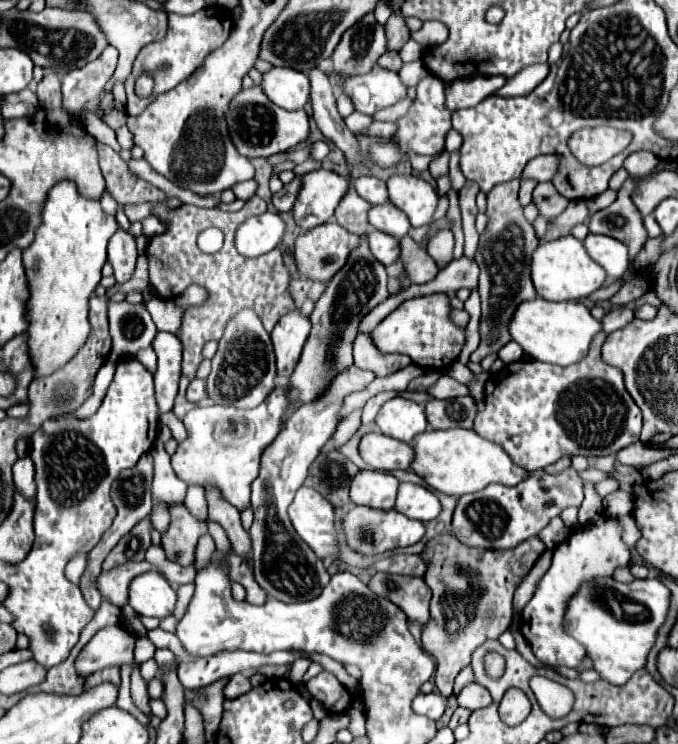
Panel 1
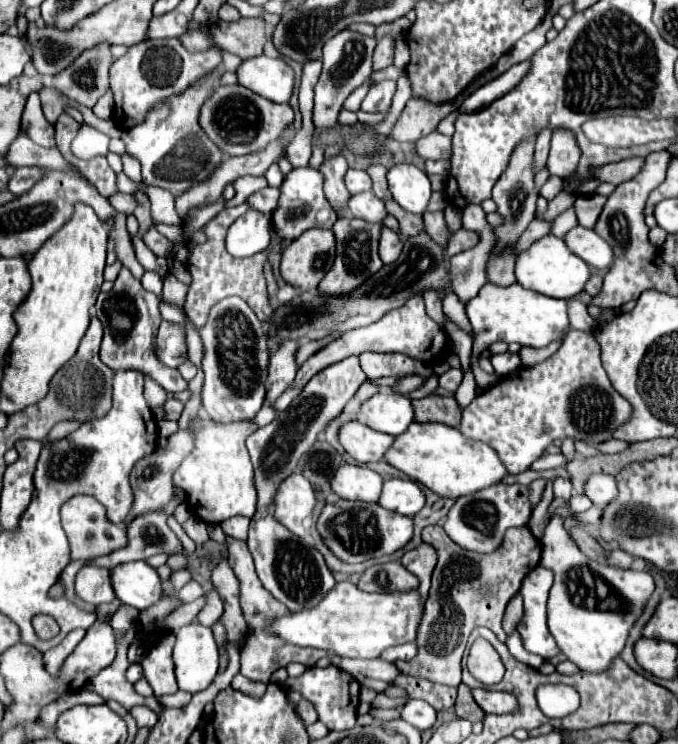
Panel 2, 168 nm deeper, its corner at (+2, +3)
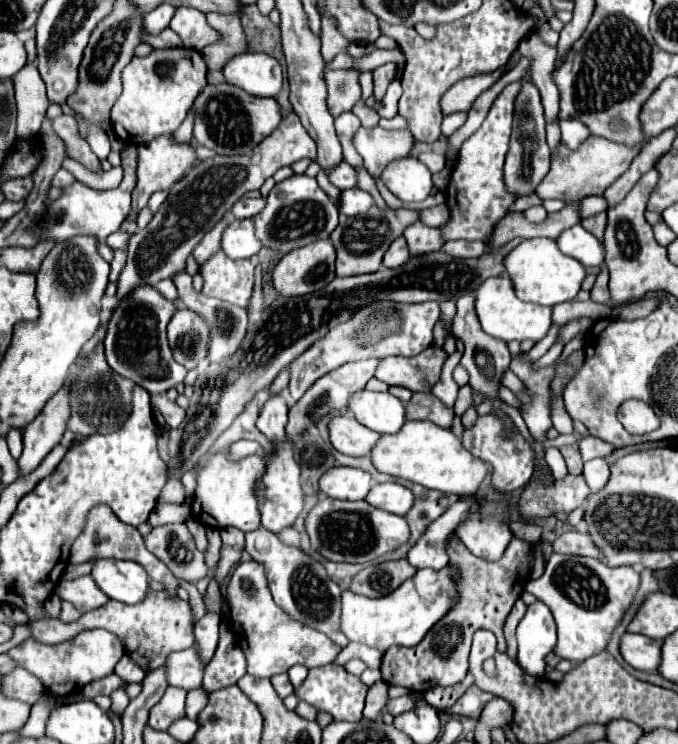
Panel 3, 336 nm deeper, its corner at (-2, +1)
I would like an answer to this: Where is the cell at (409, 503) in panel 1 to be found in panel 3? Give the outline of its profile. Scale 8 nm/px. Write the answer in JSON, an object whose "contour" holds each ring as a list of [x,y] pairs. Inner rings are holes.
{"contour":[[[387,482],[373,486],[365,500],[371,506],[377,506],[377,510],[405,516],[409,512],[409,506],[413,506],[413,492],[397,482]]]}

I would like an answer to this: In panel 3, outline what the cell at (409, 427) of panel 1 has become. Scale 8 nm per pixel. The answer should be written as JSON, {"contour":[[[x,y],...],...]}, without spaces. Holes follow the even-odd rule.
{"contour":[[[361,390],[349,400],[353,418],[379,434],[397,434],[405,424],[405,406],[389,392]]]}

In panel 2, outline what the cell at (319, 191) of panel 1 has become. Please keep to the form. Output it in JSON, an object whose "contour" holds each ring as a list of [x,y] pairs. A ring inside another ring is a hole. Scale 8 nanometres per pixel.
{"contour":[[[311,166],[307,168],[293,168],[283,184],[281,184],[281,198],[279,206],[273,212],[273,226],[279,236],[287,240],[295,240],[309,228],[331,228],[337,220],[337,214],[333,212],[331,204],[325,200],[323,194],[323,174],[321,170],[315,170]]]}

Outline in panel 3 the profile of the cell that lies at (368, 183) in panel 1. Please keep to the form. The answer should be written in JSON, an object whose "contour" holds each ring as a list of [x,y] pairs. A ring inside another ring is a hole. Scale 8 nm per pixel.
{"contour":[[[343,160],[341,166],[335,166],[331,172],[327,172],[327,178],[333,186],[337,186],[339,190],[345,190],[345,188],[353,188],[355,186],[355,170]]]}

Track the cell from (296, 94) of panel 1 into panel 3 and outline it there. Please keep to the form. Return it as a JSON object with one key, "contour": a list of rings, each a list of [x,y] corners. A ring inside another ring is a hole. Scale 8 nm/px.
{"contour":[[[261,52],[233,56],[221,72],[229,84],[239,86],[253,96],[277,96],[283,86],[281,64]]]}

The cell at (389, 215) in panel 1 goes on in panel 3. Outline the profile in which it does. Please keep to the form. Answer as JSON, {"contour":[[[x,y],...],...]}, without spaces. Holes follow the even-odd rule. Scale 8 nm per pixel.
{"contour":[[[361,188],[343,190],[339,196],[339,212],[345,216],[357,216],[373,206],[373,196]]]}

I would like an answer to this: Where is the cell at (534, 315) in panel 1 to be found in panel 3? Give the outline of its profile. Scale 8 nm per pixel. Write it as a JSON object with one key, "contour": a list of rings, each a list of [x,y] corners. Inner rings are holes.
{"contour":[[[505,274],[497,276],[497,278],[487,278],[477,290],[473,290],[473,294],[475,294],[475,312],[481,322],[481,328],[483,328],[483,332],[487,332],[493,338],[499,338],[503,342],[511,342],[511,340],[539,342],[551,326],[551,308],[541,306],[541,304],[521,302],[515,296],[513,284],[509,282],[509,278]]]}

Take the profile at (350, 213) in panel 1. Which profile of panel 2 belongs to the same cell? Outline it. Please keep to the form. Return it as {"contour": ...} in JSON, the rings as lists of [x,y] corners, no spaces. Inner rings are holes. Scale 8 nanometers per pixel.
{"contour":[[[343,156],[329,158],[321,164],[319,168],[325,176],[325,196],[329,204],[335,208],[339,218],[347,216],[347,202],[349,202],[349,190],[345,188],[345,172],[347,172],[347,162]]]}

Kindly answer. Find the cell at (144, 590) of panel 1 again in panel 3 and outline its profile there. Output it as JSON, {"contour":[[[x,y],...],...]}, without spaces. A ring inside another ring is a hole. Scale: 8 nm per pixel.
{"contour":[[[95,558],[91,578],[111,600],[119,600],[123,604],[141,602],[149,590],[147,572],[131,560]]]}

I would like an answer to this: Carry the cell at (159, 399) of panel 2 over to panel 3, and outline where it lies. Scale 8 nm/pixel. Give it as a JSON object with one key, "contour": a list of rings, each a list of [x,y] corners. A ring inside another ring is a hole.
{"contour":[[[157,394],[157,396],[153,398],[153,404],[161,410],[161,414],[165,416],[165,422],[169,424],[169,428],[177,428],[177,426],[183,422],[185,410],[183,410],[181,406],[173,404],[165,394]]]}

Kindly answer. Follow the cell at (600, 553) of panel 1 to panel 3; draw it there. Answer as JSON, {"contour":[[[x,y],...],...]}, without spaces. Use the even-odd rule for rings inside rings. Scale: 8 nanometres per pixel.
{"contour":[[[535,602],[527,608],[525,618],[517,626],[519,654],[517,660],[521,668],[531,676],[543,676],[545,656],[553,652],[555,646],[555,622],[549,608],[543,602]]]}

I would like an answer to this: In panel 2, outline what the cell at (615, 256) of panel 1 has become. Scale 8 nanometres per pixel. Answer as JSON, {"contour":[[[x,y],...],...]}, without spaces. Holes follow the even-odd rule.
{"contour":[[[575,226],[569,234],[565,234],[565,242],[571,248],[571,252],[575,252],[579,258],[583,258],[593,268],[609,270],[615,260],[613,248],[609,246],[609,242],[597,236],[589,228]]]}

